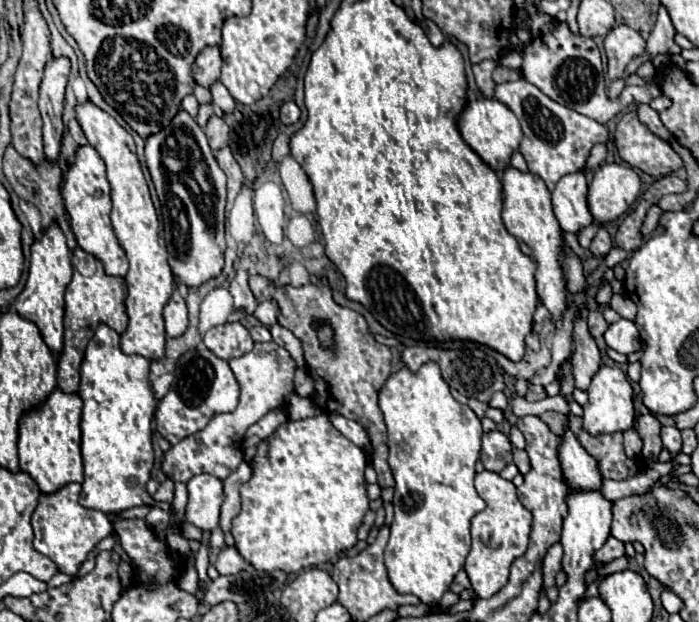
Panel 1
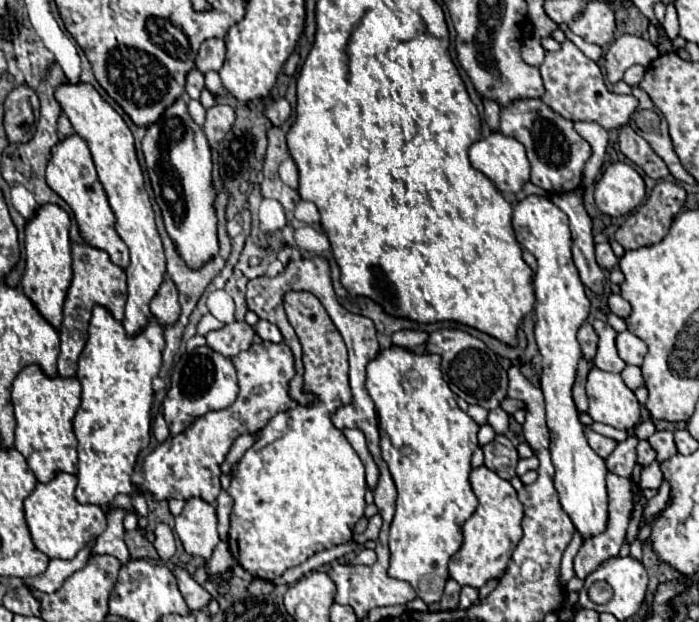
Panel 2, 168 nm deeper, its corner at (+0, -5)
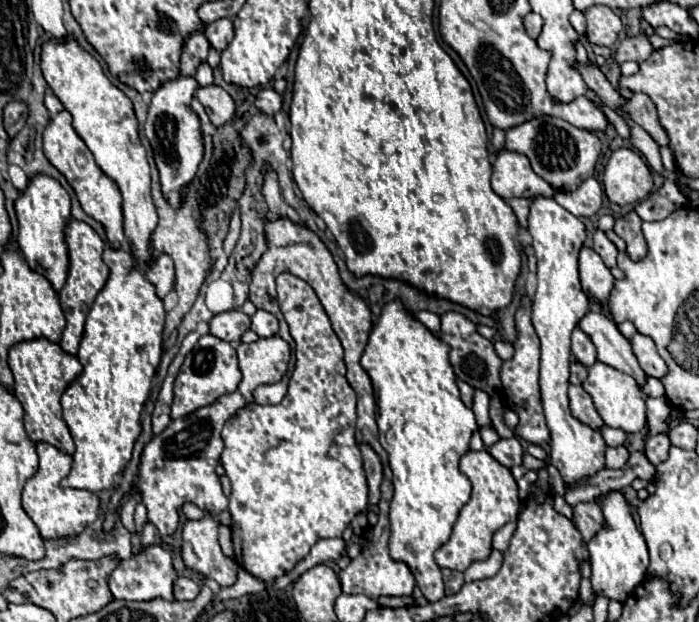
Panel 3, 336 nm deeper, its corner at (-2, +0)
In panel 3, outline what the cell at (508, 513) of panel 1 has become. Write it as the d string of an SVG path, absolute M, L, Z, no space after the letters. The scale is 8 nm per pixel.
M486 449L484 451L468 451L460 459L460 471L472 483L472 497L462 507L458 521L454 523L452 535L446 545L436 551L436 563L440 567L448 567L454 571L466 571L474 561L486 561L492 553L492 537L500 531L506 523L516 521L522 501L518 495L518 485L512 473L500 465Z

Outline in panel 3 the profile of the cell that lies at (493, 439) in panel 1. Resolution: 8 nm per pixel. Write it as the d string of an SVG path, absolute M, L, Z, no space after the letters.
M516 437L510 439L498 439L492 447L488 447L488 453L504 467L512 469L516 465L522 465L522 445Z

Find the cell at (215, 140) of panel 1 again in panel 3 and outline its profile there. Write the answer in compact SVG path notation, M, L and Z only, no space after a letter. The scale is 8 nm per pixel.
M210 85L204 89L198 89L198 99L206 107L206 113L212 125L220 127L234 117L234 101L222 87Z

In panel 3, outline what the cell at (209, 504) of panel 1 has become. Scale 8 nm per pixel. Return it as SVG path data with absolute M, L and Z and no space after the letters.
M204 513L198 521L188 519L182 525L182 559L188 569L204 573L220 587L228 587L236 581L238 565L220 551L218 525L212 513Z

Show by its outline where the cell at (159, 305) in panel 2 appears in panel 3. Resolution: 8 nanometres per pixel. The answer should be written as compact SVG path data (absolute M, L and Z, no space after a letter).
M158 255L152 267L146 267L146 279L156 287L156 295L164 299L176 283L176 273L174 273L174 263L166 255Z

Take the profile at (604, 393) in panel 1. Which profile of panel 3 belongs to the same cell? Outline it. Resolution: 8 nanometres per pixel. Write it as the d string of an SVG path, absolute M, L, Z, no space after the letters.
M596 361L592 367L588 367L588 377L582 383L584 389L590 393L594 407L598 411L598 415L602 417L602 421L608 427L618 427L624 429L626 433L634 433L634 431L642 431L646 427L646 405L644 405L644 393L638 387L636 379L610 367L604 365L600 361Z

